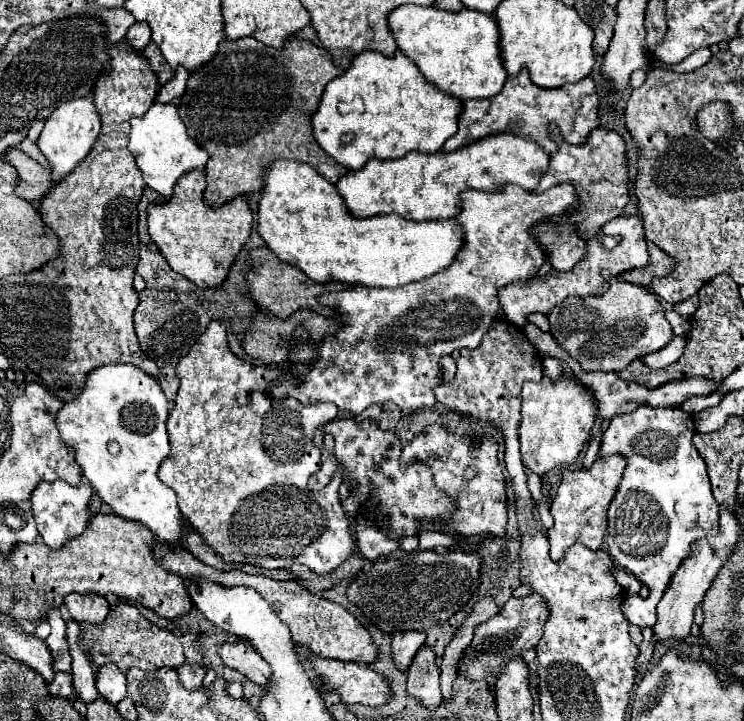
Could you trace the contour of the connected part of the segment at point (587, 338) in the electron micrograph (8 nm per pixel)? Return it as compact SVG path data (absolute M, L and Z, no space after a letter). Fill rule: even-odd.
M613 278L609 290L601 296L569 296L547 316L553 338L587 372L619 372L629 366L631 360L657 352L675 338L673 328L665 318L665 310L655 296L623 278Z

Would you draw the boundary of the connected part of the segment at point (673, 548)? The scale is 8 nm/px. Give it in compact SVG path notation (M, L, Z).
M643 406L643 410L637 408L631 414L619 414L603 434L599 454L623 454L627 458L621 488L609 506L605 544L611 558L649 588L647 598L627 596L621 605L624 617L640 628L655 625L657 604L677 572L681 558L689 554L695 540L713 534L717 526L719 504L711 492L707 466L691 442L693 434L693 418L679 406Z

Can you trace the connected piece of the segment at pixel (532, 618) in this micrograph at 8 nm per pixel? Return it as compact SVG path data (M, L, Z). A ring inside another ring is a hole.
M531 594L527 598L511 598L497 616L475 628L473 642L465 648L459 670L471 680L493 682L497 678L497 672L505 666L507 656L515 656L537 646L545 618L549 618L549 608L545 602L541 602L541 598L537 598L537 594Z

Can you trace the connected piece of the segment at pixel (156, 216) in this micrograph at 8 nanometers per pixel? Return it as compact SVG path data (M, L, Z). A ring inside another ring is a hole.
M187 172L177 182L169 202L149 206L149 234L175 272L189 278L199 288L217 288L227 278L229 268L247 242L253 216L245 196L239 196L221 208L207 206L203 202L205 186L207 182L203 172Z

